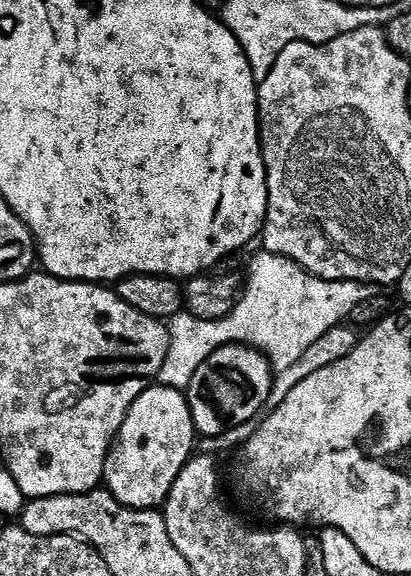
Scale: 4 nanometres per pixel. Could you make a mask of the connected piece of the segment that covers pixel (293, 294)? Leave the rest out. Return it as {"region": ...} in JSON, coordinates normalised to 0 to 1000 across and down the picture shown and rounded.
{"region":[[[630,438],[596,476],[596,495],[582,523],[538,556],[487,559],[448,542],[414,554],[416,589],[406,599],[401,632],[392,632],[382,663],[453,679],[518,611],[540,601],[613,601],[650,618],[662,644],[706,639],[732,623],[747,604],[781,589],[791,576],[842,561],[859,535],[908,514],[900,495],[878,490],[803,490],[735,469],[691,441]]]}

